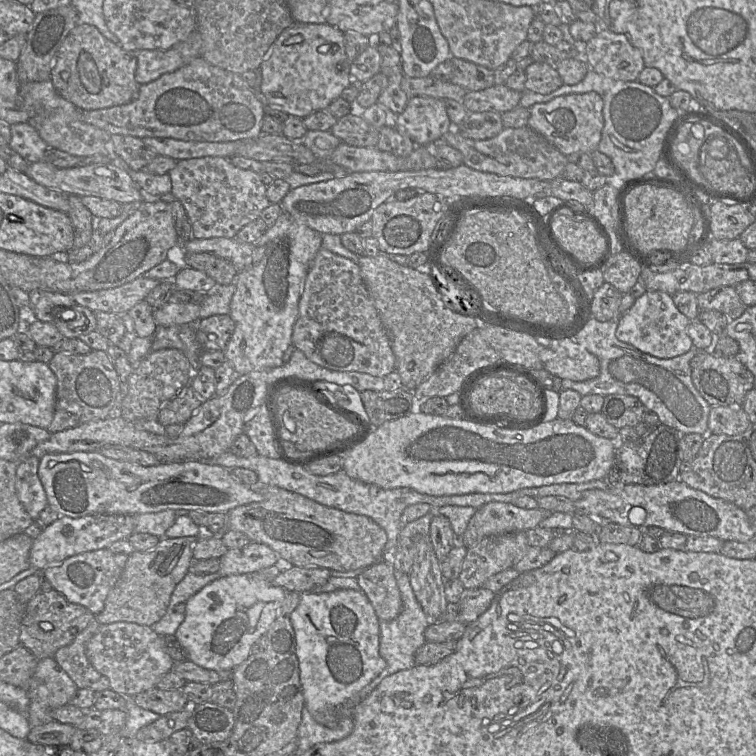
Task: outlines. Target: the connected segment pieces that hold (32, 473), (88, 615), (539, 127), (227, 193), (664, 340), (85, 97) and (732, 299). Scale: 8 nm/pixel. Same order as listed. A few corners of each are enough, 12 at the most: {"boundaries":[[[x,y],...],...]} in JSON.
{"boundaries":[[[39,457],[17,463],[15,489],[35,521],[48,506]],[[54,589],[26,603],[19,641],[38,660],[96,616]],[[596,92],[530,108],[528,126],[562,154],[597,150]],[[224,157],[168,174],[194,238],[234,238],[271,203]],[[646,291],[619,317],[616,338],[670,359],[692,349],[672,295]],[[77,25],[50,80],[83,110],[138,97],[137,59]],[[733,286],[697,296],[699,310],[717,310],[730,321],[747,306]]]}

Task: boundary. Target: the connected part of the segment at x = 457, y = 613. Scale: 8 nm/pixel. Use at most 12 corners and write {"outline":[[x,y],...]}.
{"outline":[[465,589],[448,603],[439,621],[468,625],[491,605],[495,593]]}

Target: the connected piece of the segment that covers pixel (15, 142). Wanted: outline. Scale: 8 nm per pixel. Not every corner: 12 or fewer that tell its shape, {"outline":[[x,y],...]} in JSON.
{"outline":[[28,122],[10,125],[9,147],[30,163],[48,148]]}

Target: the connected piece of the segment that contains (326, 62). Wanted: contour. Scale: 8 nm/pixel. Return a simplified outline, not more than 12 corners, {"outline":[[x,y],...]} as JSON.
{"outline":[[294,22],[259,67],[267,106],[305,118],[352,84],[344,33]]}

